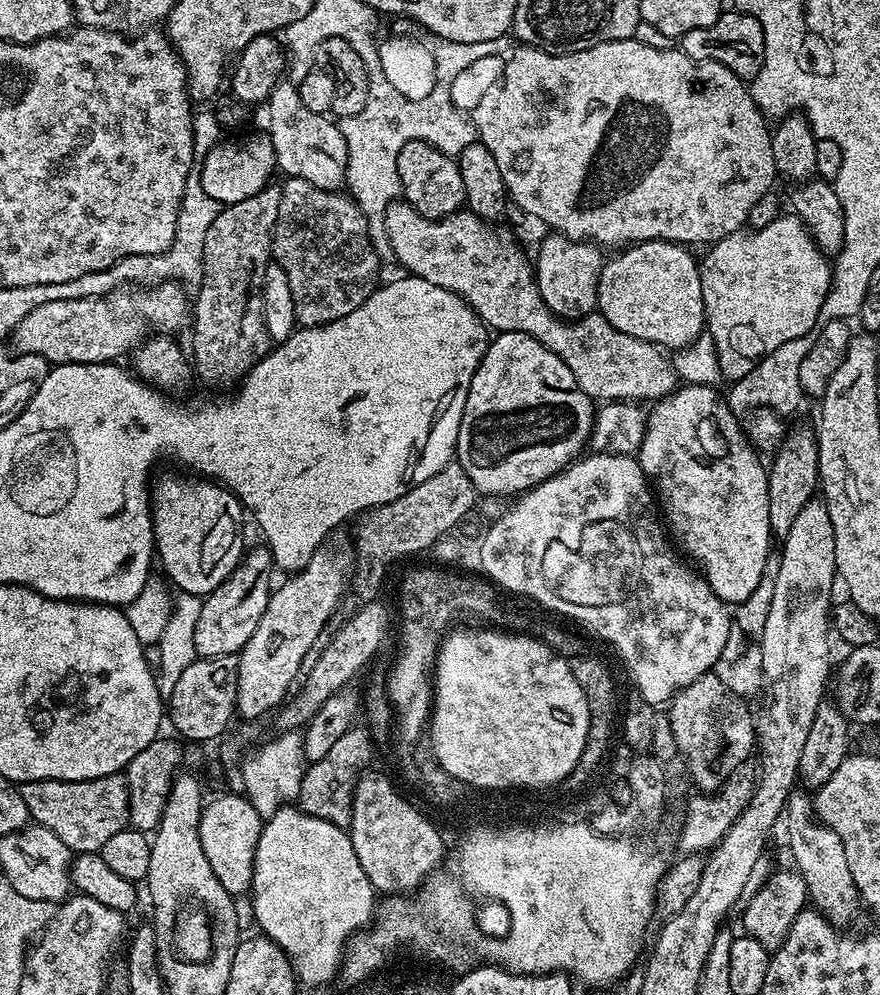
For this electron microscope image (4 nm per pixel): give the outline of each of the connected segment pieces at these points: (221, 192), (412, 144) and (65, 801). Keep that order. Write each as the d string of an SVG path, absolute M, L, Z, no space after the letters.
M261 130L247 136L244 142L224 140L212 147L200 166L200 184L210 197L222 206L238 203L265 188L271 181L272 172L276 170L276 158L267 131Z
M411 140L399 151L398 176L403 199L428 220L444 219L465 203L464 179L459 163L425 140Z
M123 775L93 780L25 780L19 789L29 817L62 838L73 854L99 852L108 839L129 827L128 781Z

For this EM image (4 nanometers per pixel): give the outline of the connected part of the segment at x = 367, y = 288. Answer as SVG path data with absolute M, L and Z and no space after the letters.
M288 178L284 182L281 187L281 204L278 206L277 222L273 228L271 259L278 266L282 266L282 270L286 274L286 282L290 282L290 294L294 294L294 314L297 325L300 328L317 328L323 324L346 318L346 314L358 310L358 306L362 306L362 302L366 302L366 298L378 287L376 271L382 267L382 261L372 248L372 240L368 237L368 218L364 215L364 211L357 206L351 195L343 194L344 196L340 196L342 194L339 191L320 189L303 179Z

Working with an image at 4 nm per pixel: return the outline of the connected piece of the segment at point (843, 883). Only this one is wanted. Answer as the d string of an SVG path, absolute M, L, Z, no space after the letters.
M799 794L788 797L786 805L786 820L788 816L788 848L796 859L795 871L802 874L808 887L808 899L811 907L821 912L833 926L844 926L856 916L856 911L862 908L860 893L850 874L850 866L846 862L846 850L842 846L842 838L834 829L813 818L814 804Z

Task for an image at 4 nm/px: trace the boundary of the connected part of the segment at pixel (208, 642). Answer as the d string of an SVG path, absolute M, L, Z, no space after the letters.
M264 546L253 547L245 551L236 569L209 596L203 597L198 626L194 626L197 657L236 656L243 650L246 642L250 642L254 630L258 630L262 614L266 614L270 595L268 579L272 572L274 573L272 553Z

